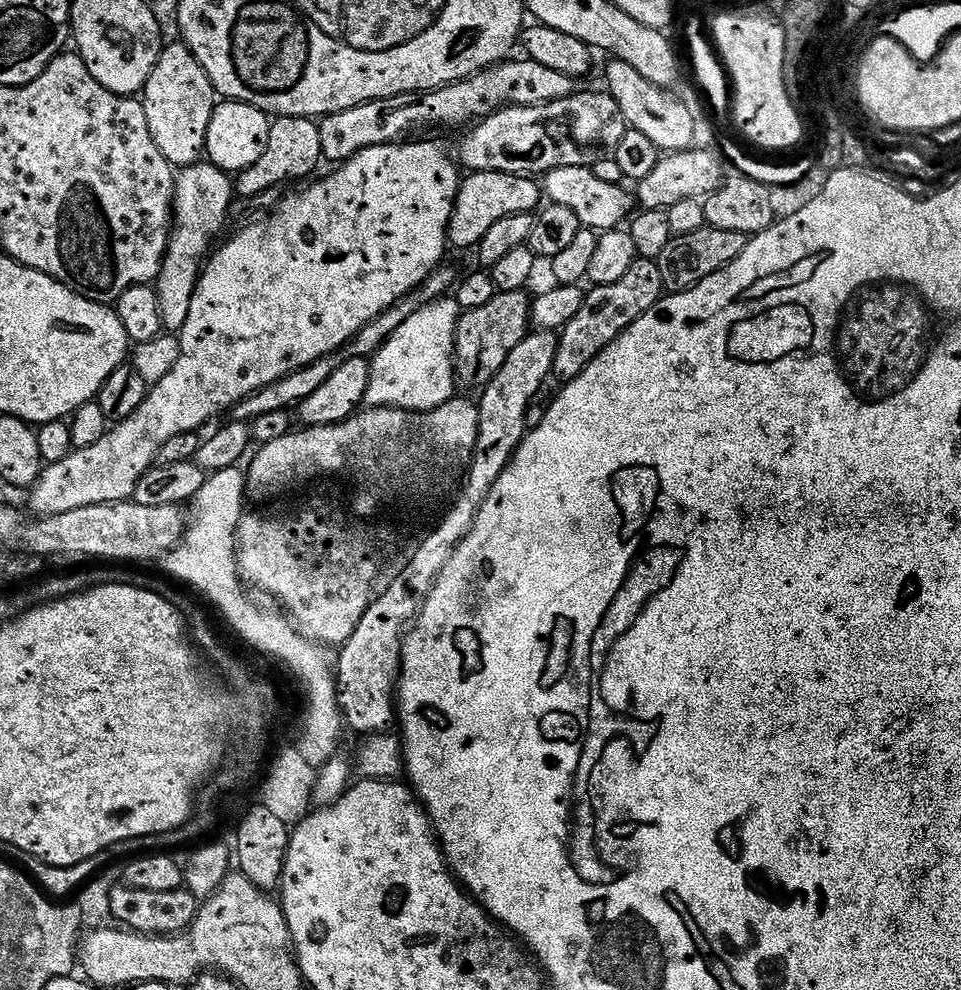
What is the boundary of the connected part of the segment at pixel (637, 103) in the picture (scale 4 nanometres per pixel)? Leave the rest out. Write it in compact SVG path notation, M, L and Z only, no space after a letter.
M616 59L616 66L612 65L609 70L614 72L610 76L610 82L614 90L620 92L622 98L620 104L626 112L625 117L631 131L645 133L646 138L649 138L650 142L663 153L680 152L695 147L692 130L698 116L686 103L676 100L669 91L653 86L628 63L620 66L620 60Z

